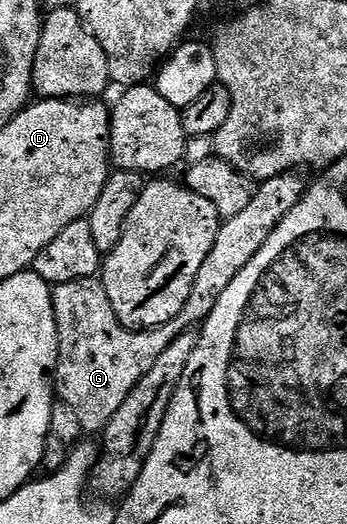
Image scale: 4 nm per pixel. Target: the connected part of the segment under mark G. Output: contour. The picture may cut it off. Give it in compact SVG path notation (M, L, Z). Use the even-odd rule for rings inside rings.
M284 172L275 178L260 181L254 187L253 197L251 202L247 202L246 208L235 214L235 218L222 223L215 246L211 246L211 254L203 258L203 266L199 266L199 274L195 274L195 286L191 286L191 294L187 302L183 302L183 310L179 310L179 314L175 314L175 318L163 326L144 330L122 326L115 310L111 310L111 298L107 298L107 290L100 279L63 282L53 288L55 322L59 334L55 396L60 403L75 410L82 433L104 433L111 418L115 418L115 410L127 402L127 394L131 394L143 374L147 374L147 370L159 362L159 354L163 354L163 350L167 350L167 346L171 346L179 334L190 331L194 326L204 325L219 298L223 298L223 290L235 282L235 274L239 274L239 270L243 270L243 266L247 266L247 262L259 254L279 222L283 222L286 214L295 210L305 196L307 183L301 176L304 175Z

